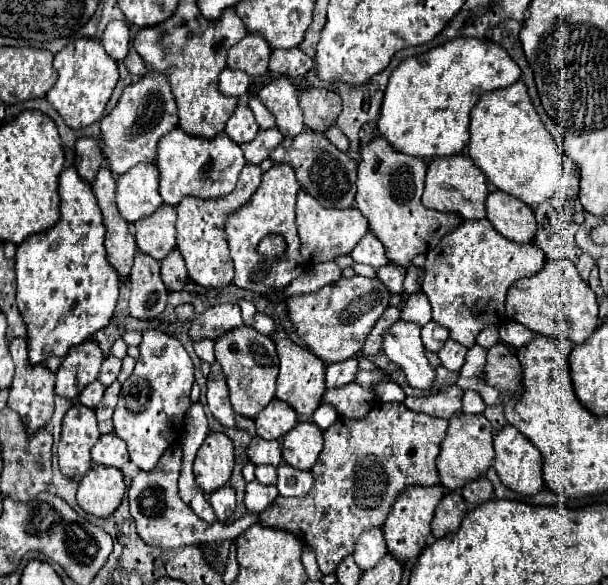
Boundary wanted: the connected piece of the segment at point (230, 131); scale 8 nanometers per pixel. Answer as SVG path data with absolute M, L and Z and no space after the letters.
M240 104L234 114L230 116L230 120L226 122L226 134L236 142L236 144L246 144L250 140L256 138L258 134L258 124L254 120L254 114L250 112L250 108L246 104Z

